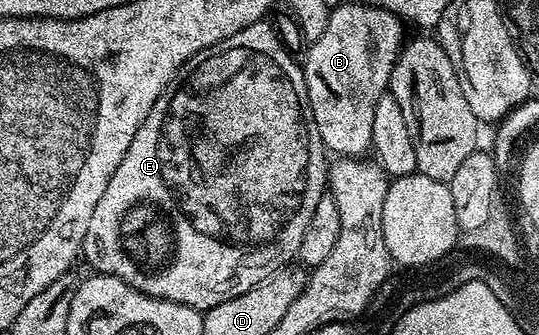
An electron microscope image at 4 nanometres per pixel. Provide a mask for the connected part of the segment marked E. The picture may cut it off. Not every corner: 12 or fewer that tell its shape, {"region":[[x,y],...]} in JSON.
{"region":[[270,20],[189,58],[82,260],[200,311],[296,260],[329,154]]}

